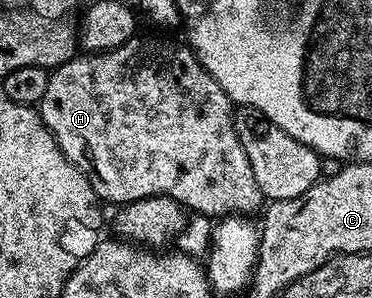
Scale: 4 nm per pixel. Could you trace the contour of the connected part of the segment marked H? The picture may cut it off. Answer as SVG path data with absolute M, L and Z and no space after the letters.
M135 35L127 43L114 49L108 49L105 53L78 55L67 63L58 65L50 72L47 91L43 94L39 112L43 123L59 143L63 155L67 155L69 162L89 178L91 187L102 202L114 201L114 206L117 207L130 205L133 201L148 197L170 197L178 201L186 210L210 219L234 215L253 215L253 212L256 214L262 208L263 198L259 191L259 183L255 179L255 171L251 171L251 159L247 159L247 151L243 151L243 143L237 134L235 116L233 117L234 102L229 100L223 87L219 87L219 83L214 77L201 66L201 62L197 60L197 56L194 55L188 44L172 45L169 41L156 41L153 37L141 36Z

